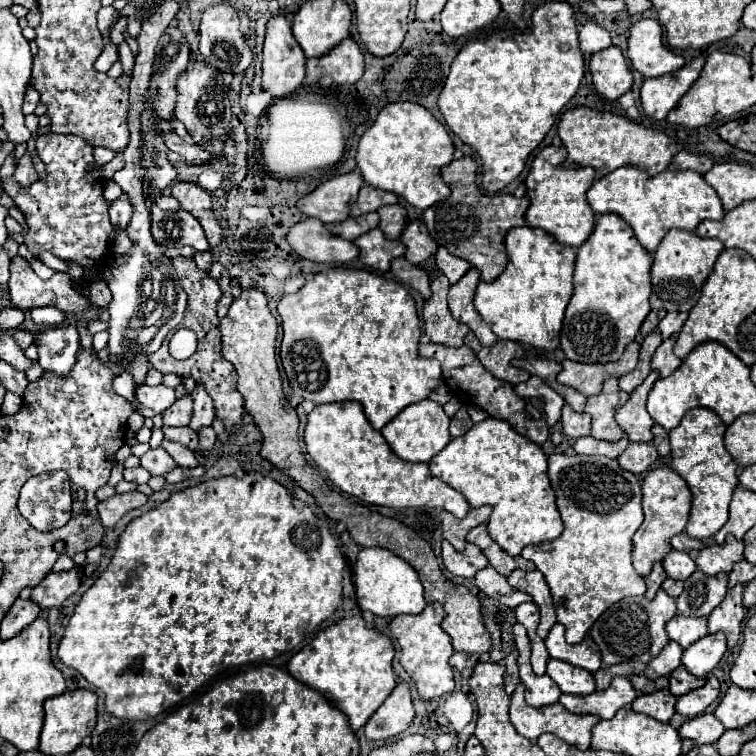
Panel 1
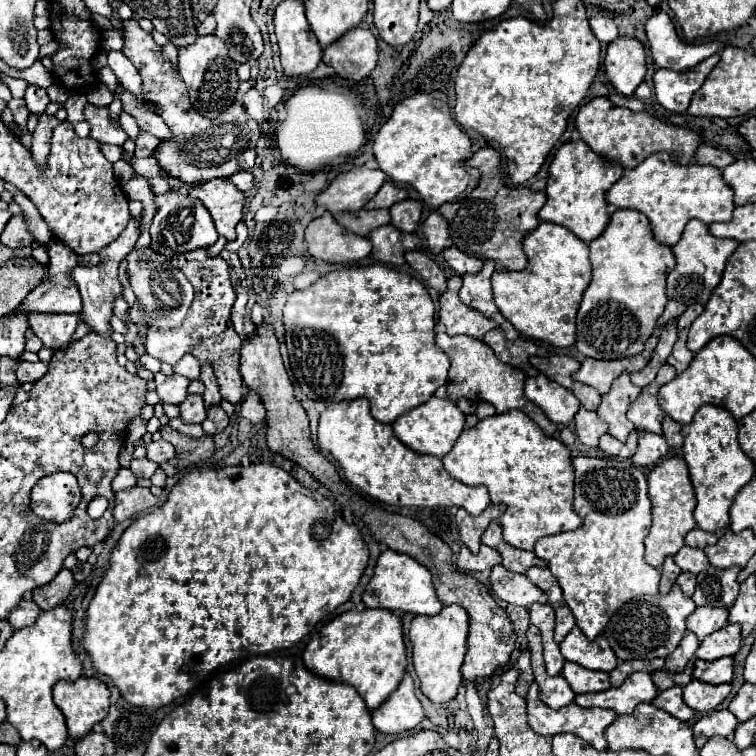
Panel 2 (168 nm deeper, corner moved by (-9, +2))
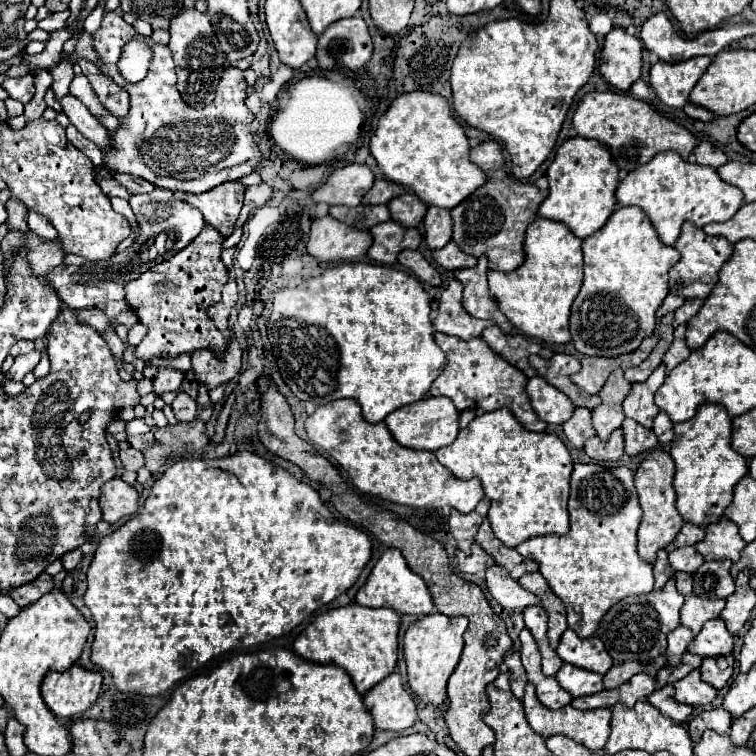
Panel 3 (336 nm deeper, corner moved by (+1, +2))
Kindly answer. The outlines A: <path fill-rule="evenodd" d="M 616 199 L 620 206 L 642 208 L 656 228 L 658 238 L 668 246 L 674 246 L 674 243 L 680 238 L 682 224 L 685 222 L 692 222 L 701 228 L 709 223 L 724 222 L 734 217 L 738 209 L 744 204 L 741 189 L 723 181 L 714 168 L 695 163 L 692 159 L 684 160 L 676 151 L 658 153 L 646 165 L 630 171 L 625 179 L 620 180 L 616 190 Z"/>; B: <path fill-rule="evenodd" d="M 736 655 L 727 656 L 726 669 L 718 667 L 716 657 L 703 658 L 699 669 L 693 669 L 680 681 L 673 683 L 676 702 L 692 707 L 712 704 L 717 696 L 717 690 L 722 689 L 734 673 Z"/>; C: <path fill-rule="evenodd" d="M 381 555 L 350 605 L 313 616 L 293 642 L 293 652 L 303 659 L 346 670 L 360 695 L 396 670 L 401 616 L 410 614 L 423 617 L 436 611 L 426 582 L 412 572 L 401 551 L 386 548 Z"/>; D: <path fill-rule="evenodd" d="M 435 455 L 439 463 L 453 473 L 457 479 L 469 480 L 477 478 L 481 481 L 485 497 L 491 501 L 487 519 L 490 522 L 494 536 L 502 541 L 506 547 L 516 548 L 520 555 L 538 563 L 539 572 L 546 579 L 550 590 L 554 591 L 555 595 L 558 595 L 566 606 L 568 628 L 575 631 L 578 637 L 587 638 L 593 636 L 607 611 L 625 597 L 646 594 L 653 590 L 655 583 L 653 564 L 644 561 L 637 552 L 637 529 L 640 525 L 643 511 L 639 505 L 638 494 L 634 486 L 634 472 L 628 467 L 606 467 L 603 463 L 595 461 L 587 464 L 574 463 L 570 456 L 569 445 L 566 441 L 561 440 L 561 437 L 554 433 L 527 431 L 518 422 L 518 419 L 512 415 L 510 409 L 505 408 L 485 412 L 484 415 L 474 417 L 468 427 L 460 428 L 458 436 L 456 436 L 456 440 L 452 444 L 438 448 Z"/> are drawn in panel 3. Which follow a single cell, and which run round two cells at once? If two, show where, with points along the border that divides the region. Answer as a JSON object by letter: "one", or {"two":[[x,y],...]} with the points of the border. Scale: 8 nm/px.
{"A":"one","B":{"two":[[699,669],[700,676],[717,689]]},"C":{"two":[[354,602],[364,606],[386,606],[392,608],[400,616]]},"D":{"two":[[575,463],[569,480],[568,530],[564,534],[530,536],[515,547]]}}

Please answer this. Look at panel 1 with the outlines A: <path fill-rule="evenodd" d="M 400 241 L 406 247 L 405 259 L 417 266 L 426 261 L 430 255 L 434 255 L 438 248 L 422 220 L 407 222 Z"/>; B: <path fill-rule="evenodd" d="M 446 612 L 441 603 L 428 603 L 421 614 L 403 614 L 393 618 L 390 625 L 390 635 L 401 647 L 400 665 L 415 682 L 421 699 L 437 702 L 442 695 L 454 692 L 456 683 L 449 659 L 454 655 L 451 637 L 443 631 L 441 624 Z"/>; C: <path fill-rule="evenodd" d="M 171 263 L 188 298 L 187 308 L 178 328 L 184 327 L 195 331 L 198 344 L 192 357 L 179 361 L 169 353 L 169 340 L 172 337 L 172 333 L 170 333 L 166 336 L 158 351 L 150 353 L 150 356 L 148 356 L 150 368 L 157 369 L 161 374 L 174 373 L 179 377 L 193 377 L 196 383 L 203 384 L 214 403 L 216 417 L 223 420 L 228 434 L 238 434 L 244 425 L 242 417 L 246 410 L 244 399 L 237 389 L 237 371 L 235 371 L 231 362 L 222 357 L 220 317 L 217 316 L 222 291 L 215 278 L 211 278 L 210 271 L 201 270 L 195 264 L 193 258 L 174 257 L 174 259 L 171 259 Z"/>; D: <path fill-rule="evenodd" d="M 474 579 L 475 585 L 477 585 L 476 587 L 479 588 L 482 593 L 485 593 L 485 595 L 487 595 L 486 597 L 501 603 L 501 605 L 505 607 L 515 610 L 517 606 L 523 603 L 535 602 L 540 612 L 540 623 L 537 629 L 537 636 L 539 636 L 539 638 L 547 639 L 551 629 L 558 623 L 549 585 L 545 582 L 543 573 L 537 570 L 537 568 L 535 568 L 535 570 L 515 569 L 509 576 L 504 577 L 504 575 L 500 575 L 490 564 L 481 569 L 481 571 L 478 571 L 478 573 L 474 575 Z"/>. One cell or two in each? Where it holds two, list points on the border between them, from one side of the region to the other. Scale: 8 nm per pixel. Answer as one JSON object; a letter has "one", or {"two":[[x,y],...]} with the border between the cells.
{"A":"one","B":"one","C":"one","D":{"two":[[506,577],[518,590],[526,592],[532,601]]}}

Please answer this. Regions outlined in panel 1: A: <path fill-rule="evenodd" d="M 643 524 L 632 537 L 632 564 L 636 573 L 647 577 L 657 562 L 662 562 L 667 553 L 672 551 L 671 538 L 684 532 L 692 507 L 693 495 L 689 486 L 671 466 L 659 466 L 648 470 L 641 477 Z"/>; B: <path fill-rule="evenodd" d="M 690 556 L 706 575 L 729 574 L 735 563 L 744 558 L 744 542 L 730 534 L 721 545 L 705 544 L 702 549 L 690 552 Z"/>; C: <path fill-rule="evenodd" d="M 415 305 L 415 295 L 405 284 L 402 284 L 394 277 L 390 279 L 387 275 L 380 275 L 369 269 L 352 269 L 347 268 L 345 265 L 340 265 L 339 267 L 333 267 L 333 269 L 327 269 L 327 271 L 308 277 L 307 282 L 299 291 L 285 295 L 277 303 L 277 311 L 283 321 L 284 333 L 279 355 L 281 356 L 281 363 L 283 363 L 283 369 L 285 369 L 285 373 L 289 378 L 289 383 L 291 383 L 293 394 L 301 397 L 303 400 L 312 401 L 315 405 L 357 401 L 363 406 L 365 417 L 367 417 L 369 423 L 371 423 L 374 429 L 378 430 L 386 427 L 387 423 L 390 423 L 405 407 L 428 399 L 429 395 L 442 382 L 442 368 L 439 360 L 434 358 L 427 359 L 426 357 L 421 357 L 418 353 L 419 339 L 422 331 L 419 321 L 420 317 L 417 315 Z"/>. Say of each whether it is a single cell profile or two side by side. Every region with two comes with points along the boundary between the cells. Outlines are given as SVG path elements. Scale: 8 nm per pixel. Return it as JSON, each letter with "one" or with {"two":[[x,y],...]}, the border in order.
{"A":"one","B":"one","C":"one"}

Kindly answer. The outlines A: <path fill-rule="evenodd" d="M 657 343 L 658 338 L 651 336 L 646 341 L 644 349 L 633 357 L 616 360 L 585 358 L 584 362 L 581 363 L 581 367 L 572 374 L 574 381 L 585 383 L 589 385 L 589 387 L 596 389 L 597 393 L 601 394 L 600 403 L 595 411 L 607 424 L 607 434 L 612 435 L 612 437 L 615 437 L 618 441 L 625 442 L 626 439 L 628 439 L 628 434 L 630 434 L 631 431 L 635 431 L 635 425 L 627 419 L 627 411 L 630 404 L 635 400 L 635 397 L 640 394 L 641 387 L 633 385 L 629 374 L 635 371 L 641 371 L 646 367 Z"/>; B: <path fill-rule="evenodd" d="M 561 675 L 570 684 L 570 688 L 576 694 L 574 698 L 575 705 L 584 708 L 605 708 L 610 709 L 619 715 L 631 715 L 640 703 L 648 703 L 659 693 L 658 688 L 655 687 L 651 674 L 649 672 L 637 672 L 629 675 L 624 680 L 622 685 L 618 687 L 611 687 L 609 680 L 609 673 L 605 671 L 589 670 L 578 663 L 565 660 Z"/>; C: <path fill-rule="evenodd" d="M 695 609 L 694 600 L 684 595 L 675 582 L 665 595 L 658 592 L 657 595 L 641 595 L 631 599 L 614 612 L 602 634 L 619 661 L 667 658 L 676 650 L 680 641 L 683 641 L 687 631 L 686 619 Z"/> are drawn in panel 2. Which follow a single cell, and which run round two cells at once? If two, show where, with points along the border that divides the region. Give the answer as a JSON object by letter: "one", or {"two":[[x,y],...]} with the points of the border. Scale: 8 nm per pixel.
{"A":{"two":[[629,373],[622,372],[611,383],[610,388],[601,394]]},"B":{"two":[[610,687],[590,693],[576,694]]},"C":"one"}

